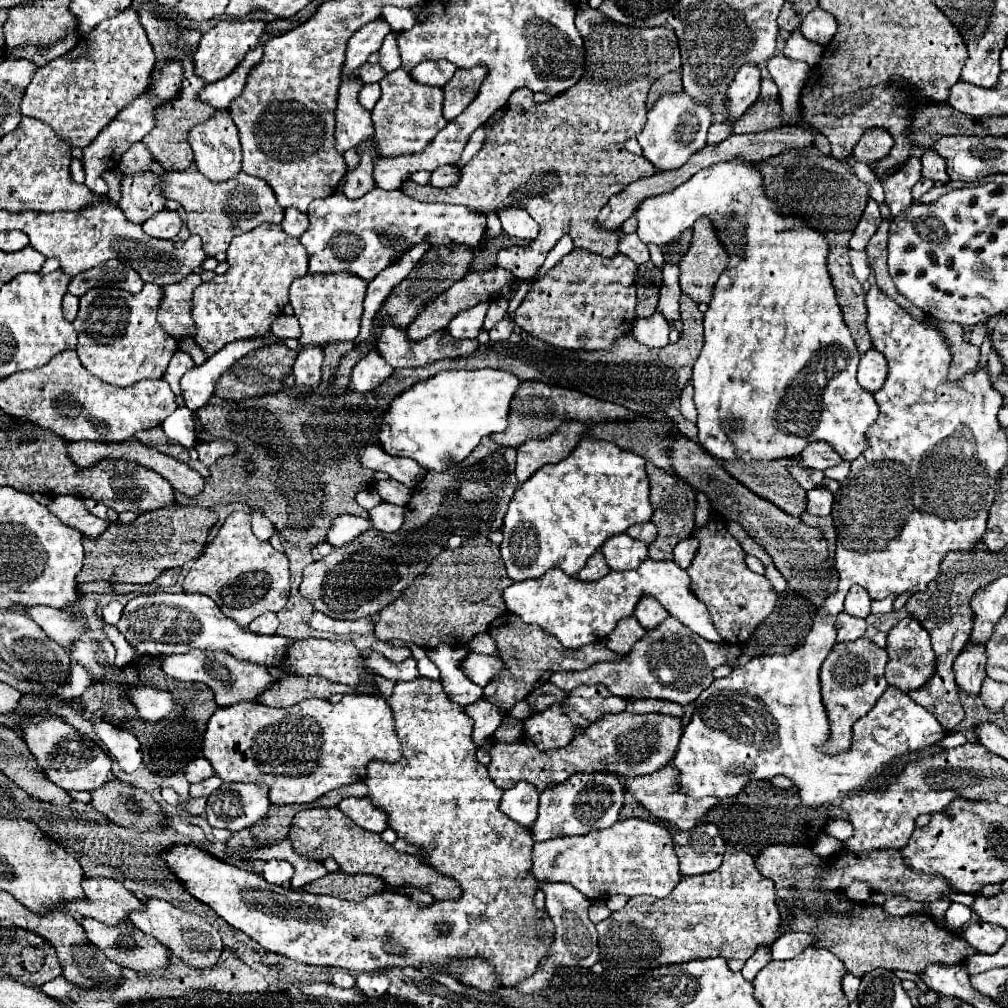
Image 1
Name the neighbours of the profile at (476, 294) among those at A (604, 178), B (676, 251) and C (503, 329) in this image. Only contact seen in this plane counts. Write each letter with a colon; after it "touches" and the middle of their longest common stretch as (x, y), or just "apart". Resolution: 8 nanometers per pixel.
A: touches (507, 270)
B: apart
C: apart

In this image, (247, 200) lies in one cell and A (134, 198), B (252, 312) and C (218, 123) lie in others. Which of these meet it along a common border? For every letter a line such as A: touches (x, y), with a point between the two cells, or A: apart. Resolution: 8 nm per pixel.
A: touches (162, 189)
B: touches (249, 231)
C: touches (217, 181)

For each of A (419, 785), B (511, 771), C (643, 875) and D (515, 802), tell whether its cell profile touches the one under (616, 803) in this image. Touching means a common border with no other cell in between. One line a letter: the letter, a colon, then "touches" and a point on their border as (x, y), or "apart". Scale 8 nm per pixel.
A: touches (531, 836)
B: touches (582, 772)
C: touches (576, 835)
D: touches (537, 810)

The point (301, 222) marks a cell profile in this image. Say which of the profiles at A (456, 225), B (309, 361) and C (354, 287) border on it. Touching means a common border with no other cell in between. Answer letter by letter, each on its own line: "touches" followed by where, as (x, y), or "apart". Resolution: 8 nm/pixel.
A: touches (308, 225)
B: apart
C: apart

